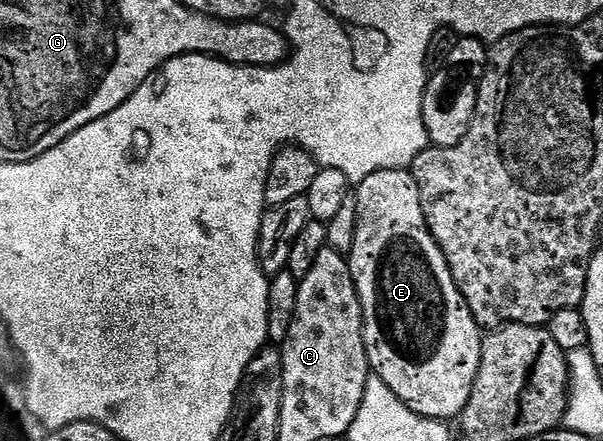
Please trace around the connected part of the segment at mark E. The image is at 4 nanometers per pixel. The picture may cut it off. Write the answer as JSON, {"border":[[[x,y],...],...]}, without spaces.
{"border":[[[389,169],[388,171],[376,171],[368,173],[364,180],[357,182],[356,196],[358,206],[356,207],[356,243],[352,243],[352,251],[348,254],[350,263],[350,274],[354,280],[354,286],[358,289],[358,298],[362,304],[362,330],[364,331],[364,343],[366,344],[366,354],[370,360],[370,368],[373,376],[380,378],[388,387],[400,398],[405,405],[416,415],[421,417],[431,417],[437,421],[447,423],[461,418],[464,407],[472,395],[472,387],[476,383],[476,375],[480,371],[482,362],[482,338],[483,330],[480,328],[478,320],[472,315],[464,295],[456,287],[452,279],[450,264],[446,262],[446,257],[442,253],[441,247],[436,243],[436,239],[430,234],[430,228],[426,226],[424,211],[420,203],[420,191],[418,184],[410,169]]]}

